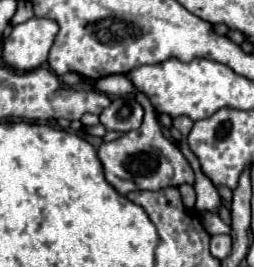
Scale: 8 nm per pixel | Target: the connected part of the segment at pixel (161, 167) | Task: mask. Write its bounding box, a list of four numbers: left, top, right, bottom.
[97,74,195,196]

